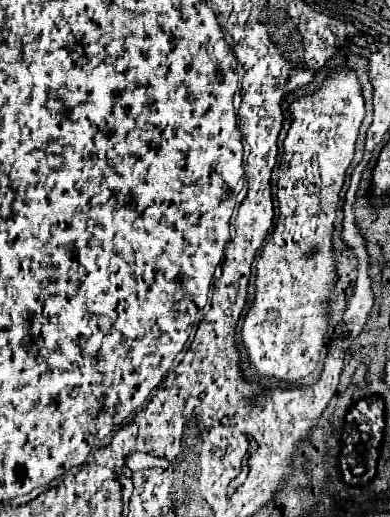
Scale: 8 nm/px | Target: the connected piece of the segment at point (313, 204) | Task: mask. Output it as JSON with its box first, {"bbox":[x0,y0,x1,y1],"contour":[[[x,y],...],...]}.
{"bbox":[243,69,365,381],"contour":[[[337,69],[319,91],[309,97],[301,97],[289,107],[293,115],[291,129],[285,137],[285,155],[279,168],[279,217],[271,235],[271,243],[265,243],[257,261],[257,293],[255,303],[243,319],[243,343],[249,353],[253,369],[265,377],[281,381],[295,381],[307,377],[319,361],[325,347],[323,335],[327,331],[327,301],[335,277],[335,259],[331,251],[331,233],[337,213],[339,193],[345,181],[345,171],[353,161],[357,133],[365,115],[363,95],[359,81],[351,69]]]}

